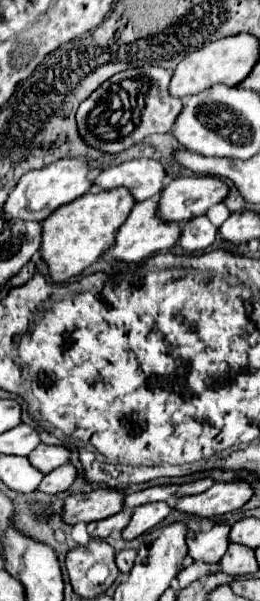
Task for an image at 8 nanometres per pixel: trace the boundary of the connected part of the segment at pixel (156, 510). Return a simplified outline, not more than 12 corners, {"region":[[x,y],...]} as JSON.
{"region":[[168,503],[136,507],[122,537],[130,539],[156,527],[168,517]]}

